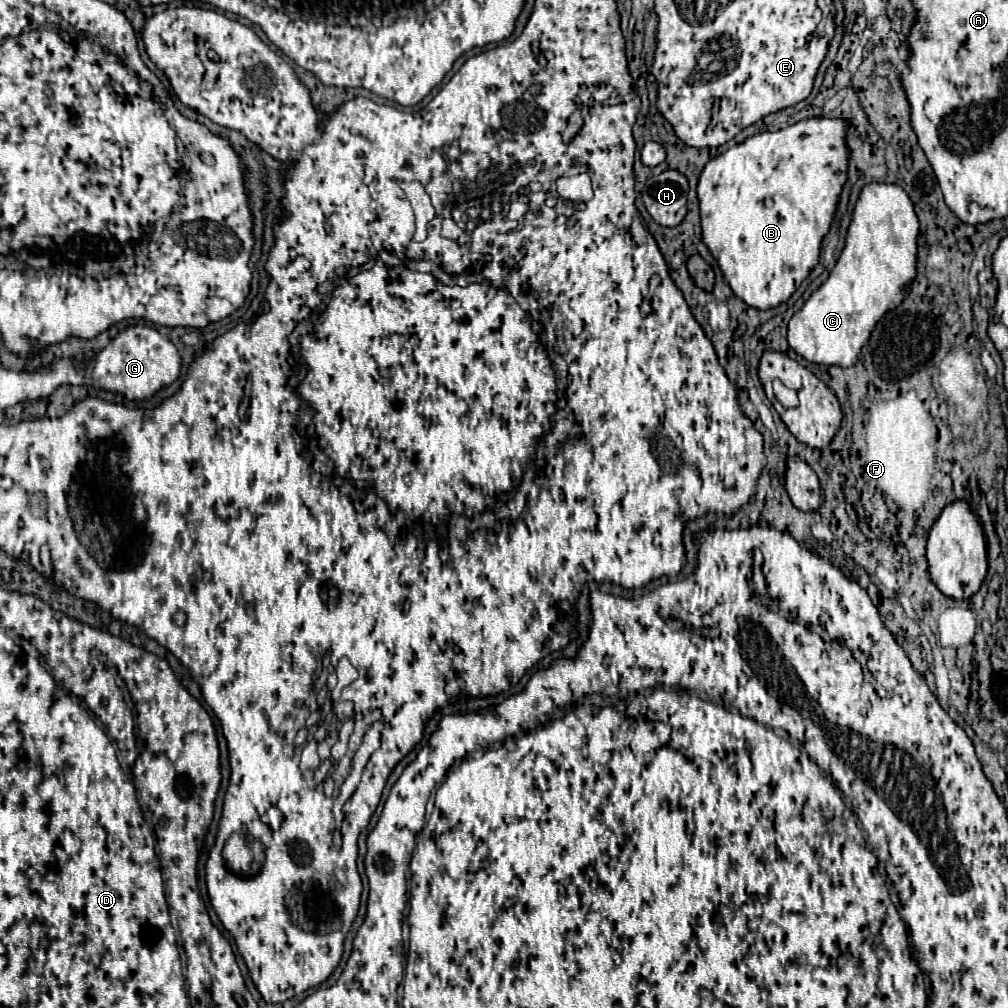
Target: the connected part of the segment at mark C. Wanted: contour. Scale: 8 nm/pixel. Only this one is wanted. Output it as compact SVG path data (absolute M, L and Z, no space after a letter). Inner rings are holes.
M869 183L863 187L861 197L855 205L853 219L847 231L847 241L841 257L829 279L807 299L807 303L791 317L787 341L803 359L819 365L855 365L861 347L869 341L869 335L877 321L891 309L899 307L909 293L911 281L917 275L917 237L919 219L915 215L913 203L899 185Z

